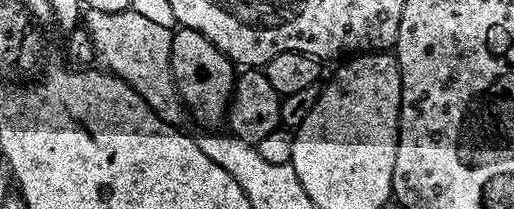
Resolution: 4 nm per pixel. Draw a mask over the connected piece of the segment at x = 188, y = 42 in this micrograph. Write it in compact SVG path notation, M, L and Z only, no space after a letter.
M177 28L172 34L172 78L176 80L176 89L180 100L184 102L187 112L192 113L204 127L216 127L225 120L228 102L232 100L234 84L234 62L229 59L210 39L198 31Z

